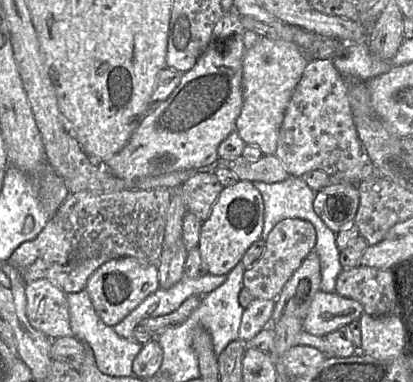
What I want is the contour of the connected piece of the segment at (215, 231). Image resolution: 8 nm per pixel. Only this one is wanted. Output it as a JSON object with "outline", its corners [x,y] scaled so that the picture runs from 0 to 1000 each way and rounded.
{"outline":[[[579,471],[540,492],[484,605],[479,652],[504,715],[550,720],[584,683],[598,652],[630,626],[637,581],[634,513],[610,476]]]}

